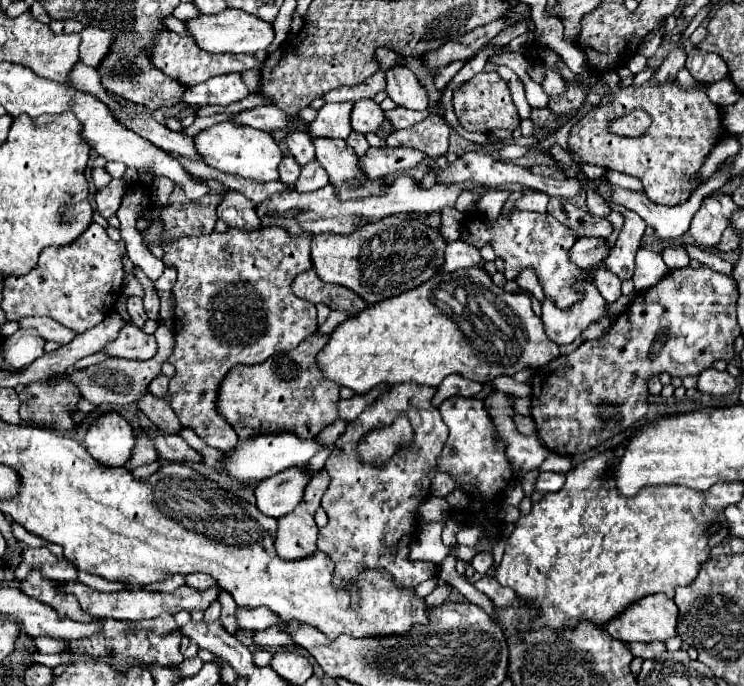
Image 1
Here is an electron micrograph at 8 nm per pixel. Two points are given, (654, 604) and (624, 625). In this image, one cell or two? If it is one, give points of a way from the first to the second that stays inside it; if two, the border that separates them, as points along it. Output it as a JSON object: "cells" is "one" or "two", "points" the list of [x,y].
{"cells":"one","points":[[648,606],[632,615]]}

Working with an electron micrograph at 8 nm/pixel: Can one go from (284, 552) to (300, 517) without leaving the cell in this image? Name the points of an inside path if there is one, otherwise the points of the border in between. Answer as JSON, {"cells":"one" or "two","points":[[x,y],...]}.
{"cells":"one","points":[[294,535]]}

